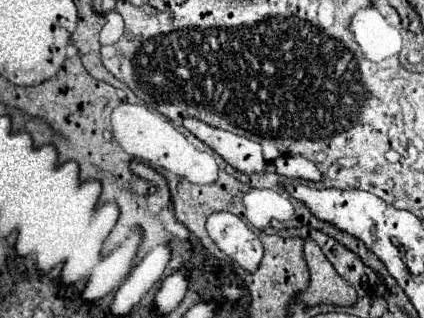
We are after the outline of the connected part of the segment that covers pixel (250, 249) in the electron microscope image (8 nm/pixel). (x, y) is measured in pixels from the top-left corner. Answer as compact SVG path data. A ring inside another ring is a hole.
M215 212L207 218L211 240L241 268L255 272L263 258L263 246L255 232L231 212Z

